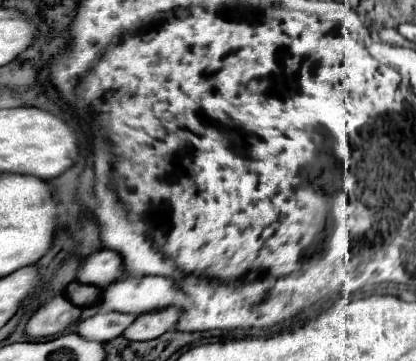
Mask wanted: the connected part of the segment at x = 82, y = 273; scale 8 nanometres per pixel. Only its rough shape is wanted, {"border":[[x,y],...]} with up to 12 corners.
{"border":[[97,249],[77,269],[77,281],[99,289],[125,277],[123,259]]}

